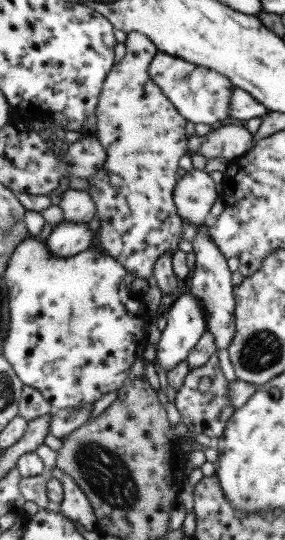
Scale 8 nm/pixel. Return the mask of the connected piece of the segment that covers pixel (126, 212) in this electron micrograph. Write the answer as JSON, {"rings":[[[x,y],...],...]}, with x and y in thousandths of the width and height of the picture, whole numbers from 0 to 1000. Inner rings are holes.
{"rings":[[[453,59],[439,69],[435,104],[414,117],[396,117],[344,176],[330,211],[330,256],[372,280],[372,296],[351,315],[302,330],[316,339],[302,359],[316,363],[333,381],[333,400],[351,411],[340,430],[354,467],[407,481],[470,515],[516,519],[533,509],[540,485],[554,481],[554,474],[582,470],[582,465],[611,470],[639,443],[639,407],[614,389],[604,365],[611,339],[625,330],[611,320],[625,311],[625,294],[646,285],[663,289],[674,281],[695,281],[723,296],[772,289],[804,298],[884,274],[895,259],[860,233],[814,230],[737,239],[712,254],[695,254],[684,246],[670,254],[653,254],[646,230],[656,222],[625,211],[604,191],[589,189],[568,169],[523,146],[519,117],[554,96],[547,87],[488,59]]]}

